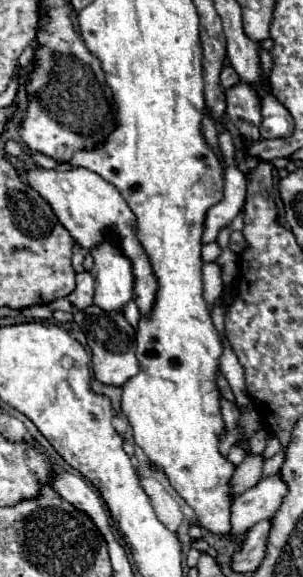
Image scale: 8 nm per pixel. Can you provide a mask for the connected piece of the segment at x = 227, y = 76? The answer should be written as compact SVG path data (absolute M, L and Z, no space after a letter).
M225 66L225 68L223 68L223 72L221 72L221 86L227 90L227 88L231 88L231 86L239 84L239 82L241 82L239 74L237 74L231 66Z

